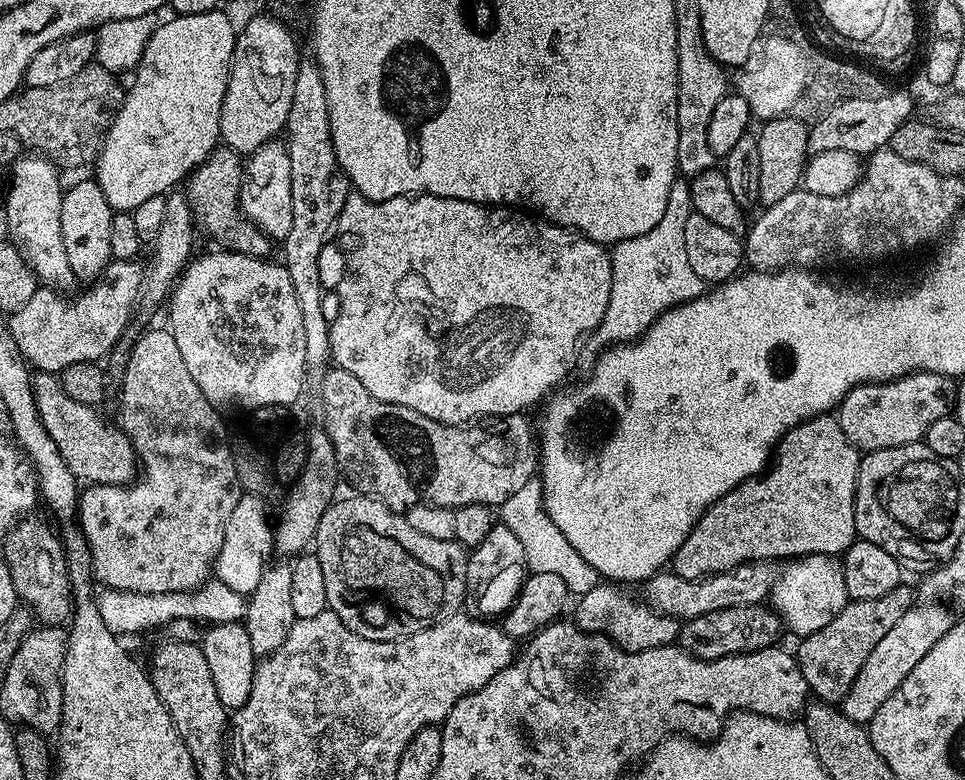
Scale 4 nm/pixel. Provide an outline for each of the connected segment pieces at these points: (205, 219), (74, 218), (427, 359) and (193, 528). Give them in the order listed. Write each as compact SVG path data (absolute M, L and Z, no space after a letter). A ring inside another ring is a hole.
M227 146L215 148L186 181L186 195L188 205L192 207L192 218L195 227L203 235L205 232L210 239L217 240L221 249L268 258L273 255L274 241L265 232L255 228L249 220L242 218L239 203L240 183L243 177L241 153Z
M88 178L88 180L80 180L77 184L72 184L63 189L64 197L62 198L62 242L66 242L66 254L70 258L70 270L74 270L77 281L91 282L103 272L104 267L112 260L110 254L110 222L112 221L112 213L114 209L110 206L110 202L106 202L106 194L102 194L102 186L98 186L95 179Z
M349 194L342 206L338 228L339 231L341 228L346 235L353 236L356 239L356 245L353 246L352 253L348 256L348 273L345 274L344 281L340 284L340 309L337 310L336 316L334 312L330 320L330 346L332 347L332 360L335 367L354 374L354 378L358 378L358 382L362 382L362 386L366 386L366 390L370 390L370 394L374 394L374 398L382 398L382 402L390 402L394 406L406 406L410 410L418 410L418 414L426 414L426 418L434 418L434 422L464 426L469 422L479 421L476 420L479 416L488 416L484 418L515 416L528 410L524 408L530 407L531 404L538 403L537 405L539 405L555 389L552 388L555 384L560 384L567 378L568 371L576 364L576 356L578 360L581 355L582 341L588 333L596 329L598 322L602 322L602 314L606 314L606 302L610 302L612 257L609 249L605 245L599 244L598 241L582 235L581 232L573 232L571 228L563 228L561 224L550 224L543 218L525 214L520 210L509 210L504 206L485 206L475 204L469 200L455 200L453 196L442 198L441 196L413 194L410 196L395 196L389 200L367 200L359 194Z
M167 327L152 328L149 332L142 333L136 341L133 339L123 364L124 377L120 380L118 427L130 438L142 474L137 475L130 484L94 484L85 487L79 493L78 527L83 532L92 555L92 575L97 585L104 584L100 586L113 592L140 592L141 594L193 592L195 588L201 588L203 584L209 583L214 565L222 550L223 539L226 538L226 522L229 521L230 514L233 513L234 506L237 506L242 495L238 474L234 470L230 432L224 429L225 417L214 405L206 402L206 394L202 394L202 390L198 390L198 385L194 383L194 378L190 378L186 370L186 362L182 358L182 353L178 351L178 342L174 342L174 334Z

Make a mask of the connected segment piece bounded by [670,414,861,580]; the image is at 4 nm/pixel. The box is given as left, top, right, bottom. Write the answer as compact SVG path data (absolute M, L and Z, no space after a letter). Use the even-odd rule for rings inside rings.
M825 414L802 421L801 424L791 428L791 430L780 439L763 475L753 476L750 480L743 480L741 484L734 486L734 490L730 490L722 498L718 498L718 502L714 502L704 511L702 518L698 518L698 522L690 530L690 534L686 534L682 546L678 546L678 550L672 556L670 561L671 571L678 573L679 576L687 580L701 580L704 576L713 576L719 572L737 568L740 564L776 562L776 559L784 562L789 558L799 558L802 556L839 557L858 539L854 514L856 513L856 479L858 478L858 470L860 469L860 457L861 453L858 449L846 438L846 434L842 434L842 426L835 415Z

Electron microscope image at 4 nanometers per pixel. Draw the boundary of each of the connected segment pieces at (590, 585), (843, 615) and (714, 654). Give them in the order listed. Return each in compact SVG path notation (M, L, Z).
M532 479L522 486L522 490L510 494L506 502L499 505L498 516L506 527L514 534L518 534L518 542L522 542L522 554L529 573L541 572L542 574L558 574L562 578L565 589L569 593L573 592L573 597L579 598L586 594L586 590L594 590L596 584L601 583L600 573L566 542L566 534L554 526L550 514L544 509L544 485L539 479Z
M901 582L894 590L890 590L890 594L882 594L882 598L849 600L838 614L838 618L834 618L834 622L826 622L822 630L803 637L799 641L800 649L795 649L794 655L796 661L800 663L802 678L806 678L808 683L809 693L824 702L843 701L850 686L854 686L854 678L858 678L858 670L862 670L862 662L870 658L870 650L878 646L878 641L896 625L898 618L902 618L902 614L906 614L906 610L913 607L913 604L911 590L907 588L907 583Z
M764 604L730 606L726 610L714 610L714 614L702 614L681 623L679 647L703 660L717 660L747 652L757 652L779 645L782 621L777 612Z

